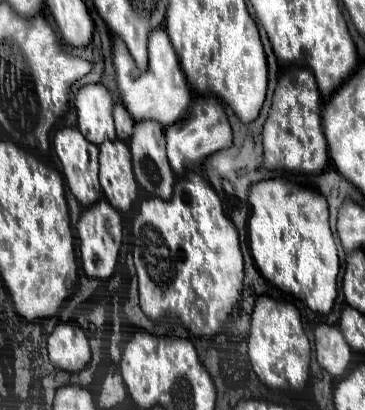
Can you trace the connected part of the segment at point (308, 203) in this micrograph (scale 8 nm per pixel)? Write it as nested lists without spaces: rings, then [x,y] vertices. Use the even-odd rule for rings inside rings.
[[[272,178],[256,182],[250,188],[250,206],[250,252],[260,274],[282,292],[294,294],[312,312],[328,314],[336,298],[340,262],[328,224],[326,198],[313,189]]]

